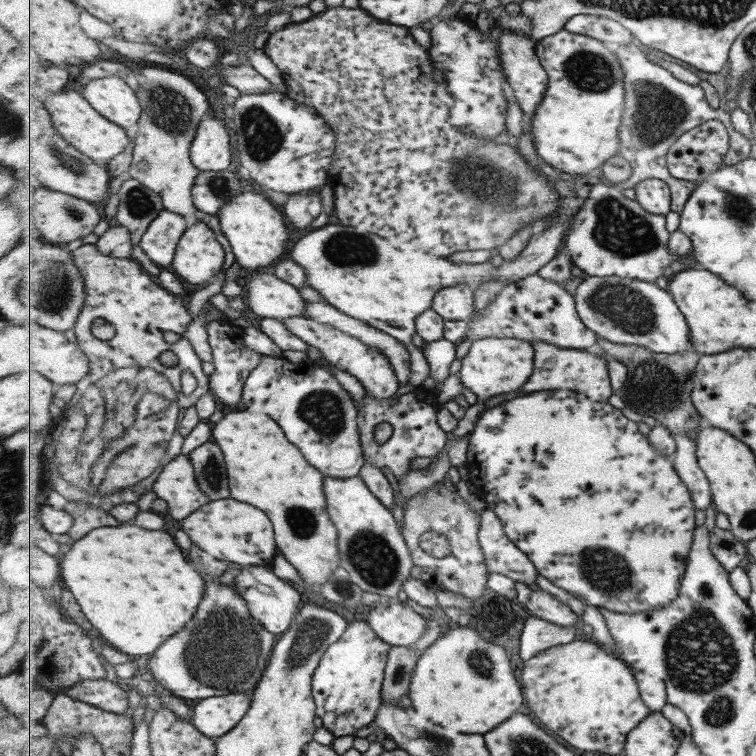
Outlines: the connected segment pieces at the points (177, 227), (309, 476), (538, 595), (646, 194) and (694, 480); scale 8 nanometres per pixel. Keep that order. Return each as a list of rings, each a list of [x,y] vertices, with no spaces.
[[[165,209],[149,226],[140,245],[157,266],[173,266],[179,242],[187,230],[187,220],[181,214]]]
[[[230,412],[213,425],[213,438],[227,454],[227,470],[231,470],[231,494],[239,502],[245,502],[264,510],[274,524],[278,550],[301,573],[304,582],[319,587],[327,582],[335,568],[339,568],[341,555],[338,547],[338,527],[330,517],[325,484],[326,476],[315,468],[298,446],[283,434],[283,428],[273,418],[253,412]]]
[[[533,588],[525,607],[533,616],[561,626],[573,627],[579,622],[579,615],[575,614],[567,604],[541,588],[537,590]]]
[[[648,178],[634,188],[636,200],[651,214],[667,215],[672,212],[672,190],[664,180]]]
[[[679,435],[676,437],[676,443],[674,466],[682,476],[683,483],[690,487],[695,506],[703,511],[709,506],[714,508],[709,478],[698,463],[696,442],[689,436]]]

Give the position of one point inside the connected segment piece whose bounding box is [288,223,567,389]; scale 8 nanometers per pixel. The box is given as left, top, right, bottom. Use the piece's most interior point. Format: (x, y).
(363, 275)

